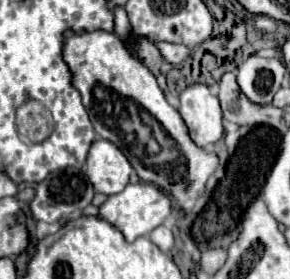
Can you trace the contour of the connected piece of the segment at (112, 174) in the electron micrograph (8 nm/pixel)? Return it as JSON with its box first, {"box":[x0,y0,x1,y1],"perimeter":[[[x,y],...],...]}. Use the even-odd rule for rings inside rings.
{"box":[87,140,131,194],"perimeter":[[[95,140],[87,156],[87,176],[97,192],[117,194],[129,184],[131,164],[109,140]]]}

